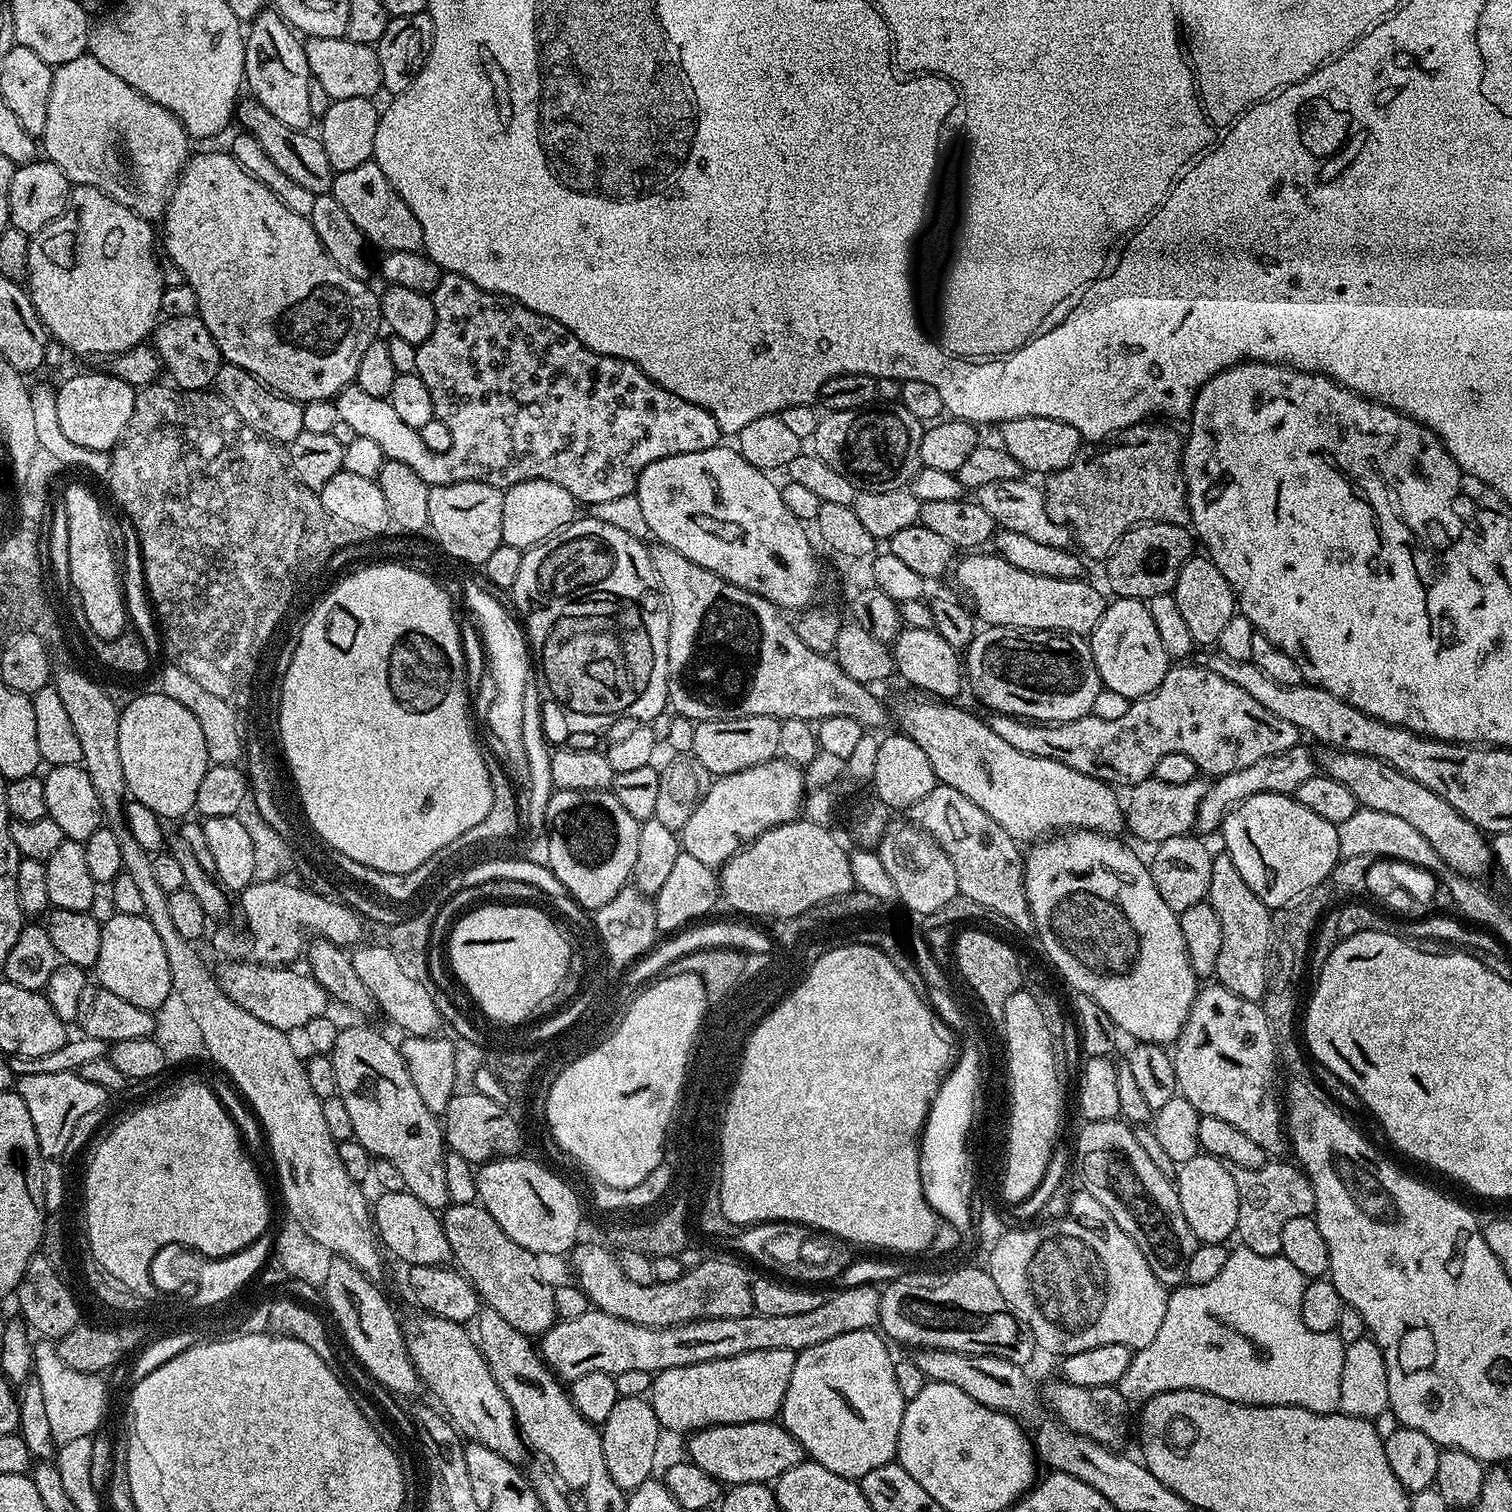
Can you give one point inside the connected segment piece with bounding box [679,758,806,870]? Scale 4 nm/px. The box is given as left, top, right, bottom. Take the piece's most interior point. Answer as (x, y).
(738, 807)

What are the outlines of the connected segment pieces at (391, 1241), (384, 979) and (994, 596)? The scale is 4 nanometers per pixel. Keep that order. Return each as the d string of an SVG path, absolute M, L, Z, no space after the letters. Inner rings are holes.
M406 1190L403 1192L386 1192L381 1191L380 1197L374 1200L374 1227L376 1235L383 1247L389 1253L393 1252L400 1260L405 1260L405 1265L413 1264L438 1264L447 1265L452 1260L452 1251L450 1242L446 1242L446 1230L444 1229L441 1217L431 1208L427 1208L414 1194Z
M368 944L357 947L351 953L354 962L354 970L358 978L362 978L363 984L374 994L374 1002L378 1002L380 1012L388 1015L398 1027L401 1033L410 1036L435 1036L440 1029L440 1008L436 1005L433 989L429 986L414 982L400 967L391 947L380 944Z
M984 554L961 555L964 557L957 564L955 561L954 572L956 568L956 584L964 591L963 599L972 600L971 607L975 615L981 621L984 619L985 625L993 628L1027 628L1038 632L1065 634L1088 634L1094 626L1098 626L1106 607L1105 593L1103 591L1100 593L1094 585L1087 584L1087 579L1042 578L1038 574L1026 574L1026 570L1014 570L1014 566L1007 564L999 554L980 555Z

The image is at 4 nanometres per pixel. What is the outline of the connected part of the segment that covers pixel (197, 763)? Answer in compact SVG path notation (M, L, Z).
M158 690L134 697L128 705L123 705L120 713L118 754L122 757L122 774L126 778L127 795L142 802L142 806L150 806L150 810L154 810L154 814L159 816L161 821L179 821L184 818L179 816L195 809L198 786L210 767L210 761L206 754L206 738L202 738L202 729L198 727L194 714L186 710L186 706L174 702L174 698L166 698L166 694Z

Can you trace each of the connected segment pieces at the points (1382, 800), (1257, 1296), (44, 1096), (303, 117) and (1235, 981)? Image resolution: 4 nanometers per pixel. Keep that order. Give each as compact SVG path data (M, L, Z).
M1325 747L1324 753L1319 753L1318 764L1323 775L1334 778L1334 782L1342 782L1350 794L1354 794L1357 805L1370 810L1382 810L1382 814L1394 814L1394 818L1403 818L1410 822L1430 846L1438 854L1441 865L1451 870L1457 876L1469 878L1484 878L1488 871L1493 871L1494 857L1489 837L1480 829L1475 828L1468 819L1450 802L1438 798L1434 790L1426 790L1422 782L1414 782L1402 770L1384 760L1374 758L1362 752L1343 752L1338 748Z
M1243 1246L1233 1247L1226 1258L1226 1266L1222 1266L1220 1271L1211 1282L1205 1284L1189 1284L1177 1287L1169 1295L1166 1306L1166 1318L1162 1318L1162 1326L1158 1334L1154 1334L1154 1342L1150 1346L1139 1349L1133 1355L1130 1366L1126 1374L1122 1374L1119 1382L1122 1398L1128 1401L1129 1405L1140 1406L1145 1400L1152 1396L1157 1396L1170 1390L1202 1390L1206 1394L1214 1394L1218 1398L1226 1398L1235 1404L1249 1404L1250 1406L1294 1406L1295 1408L1305 1408L1318 1414L1326 1414L1339 1409L1342 1398L1342 1362L1344 1361L1345 1345L1340 1341L1340 1337L1335 1332L1315 1332L1302 1322L1302 1294L1306 1277L1302 1270L1297 1270L1286 1257L1263 1256L1254 1254L1254 1250Z
M79 1072L58 1074L26 1074L15 1081L14 1090L26 1102L30 1110L30 1122L34 1122L34 1134L38 1134L38 1150L44 1159L44 1211L56 1214L64 1204L64 1168L56 1159L68 1148L76 1127L83 1116L110 1100L110 1094L94 1082L86 1082Z
M265 10L251 21L244 41L244 79L247 91L286 126L308 130L313 127L310 114L312 71L306 62L306 50L301 37L275 10Z
M1216 854L1212 857L1206 900L1214 906L1218 922L1222 922L1222 950L1218 950L1215 979L1226 990L1242 998L1263 1001L1264 993L1268 990L1270 971L1272 912L1260 901L1258 894L1254 894L1254 890L1246 886L1242 874L1238 874L1238 866L1234 866L1227 854Z

